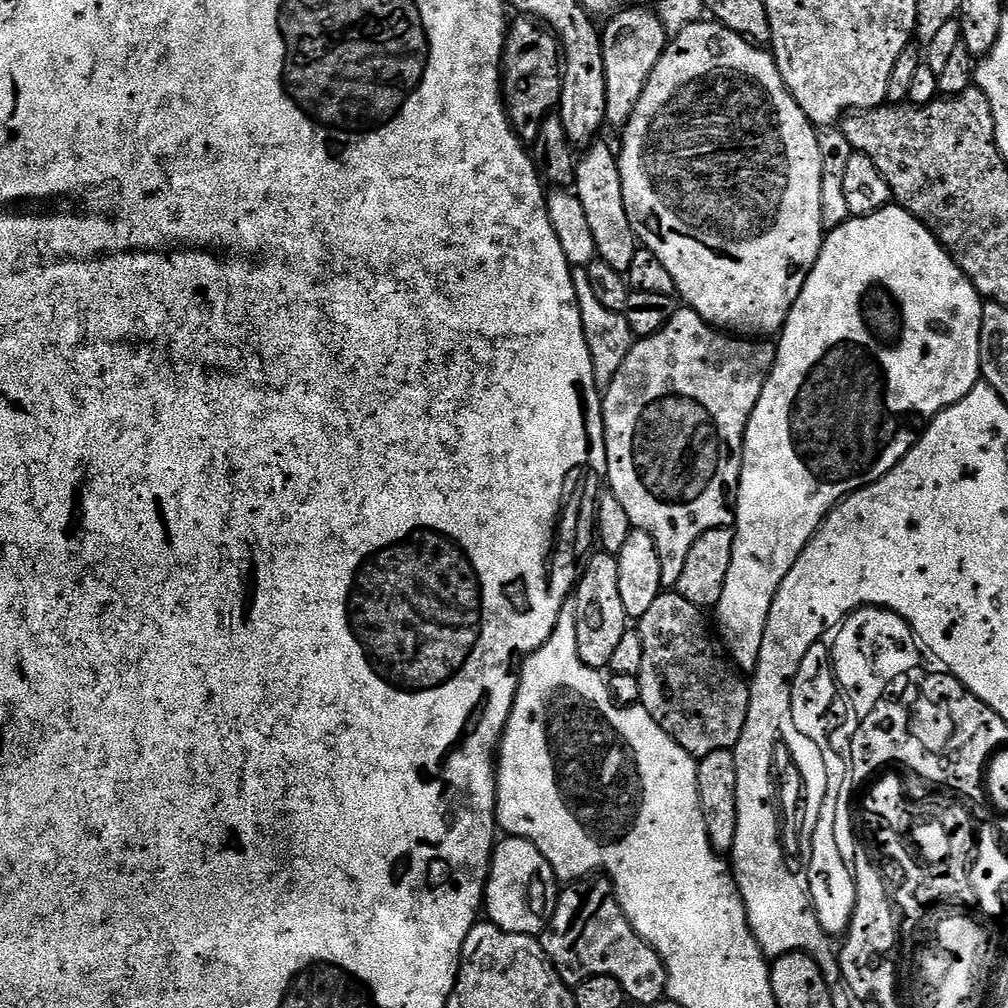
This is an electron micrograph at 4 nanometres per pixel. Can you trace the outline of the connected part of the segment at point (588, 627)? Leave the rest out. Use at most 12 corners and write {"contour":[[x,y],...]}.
{"contour":[[596,550],[574,588],[580,661],[607,669],[630,621],[618,562]]}

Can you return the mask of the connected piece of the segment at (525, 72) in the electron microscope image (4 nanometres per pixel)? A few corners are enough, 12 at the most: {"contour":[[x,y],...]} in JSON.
{"contour":[[527,14],[507,25],[504,109],[525,146],[559,105],[562,49]]}

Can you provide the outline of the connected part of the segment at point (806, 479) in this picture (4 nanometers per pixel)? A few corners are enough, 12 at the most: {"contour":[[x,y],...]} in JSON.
{"contour":[[902,207],[825,235],[750,414],[714,609],[755,672],[828,513],[980,380]]}

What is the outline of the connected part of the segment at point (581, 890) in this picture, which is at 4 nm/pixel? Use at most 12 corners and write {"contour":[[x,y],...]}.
{"contour":[[603,874],[574,880],[542,933],[565,984],[613,976],[659,1005],[660,956]]}

